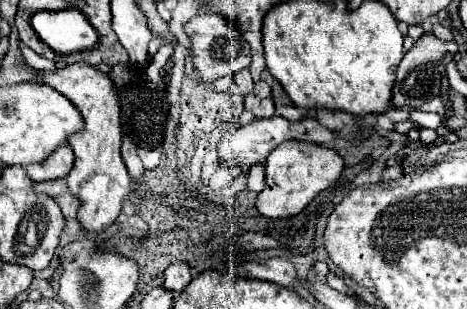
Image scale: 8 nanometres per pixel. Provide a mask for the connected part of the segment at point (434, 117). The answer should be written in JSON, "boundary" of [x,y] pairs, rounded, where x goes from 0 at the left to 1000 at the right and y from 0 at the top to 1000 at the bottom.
{"boundary":[[[880,353],[880,385],[889,385],[901,411],[923,411],[923,417],[944,411],[944,398],[949,398],[949,372],[906,366],[906,359],[889,359],[889,353]]]}

